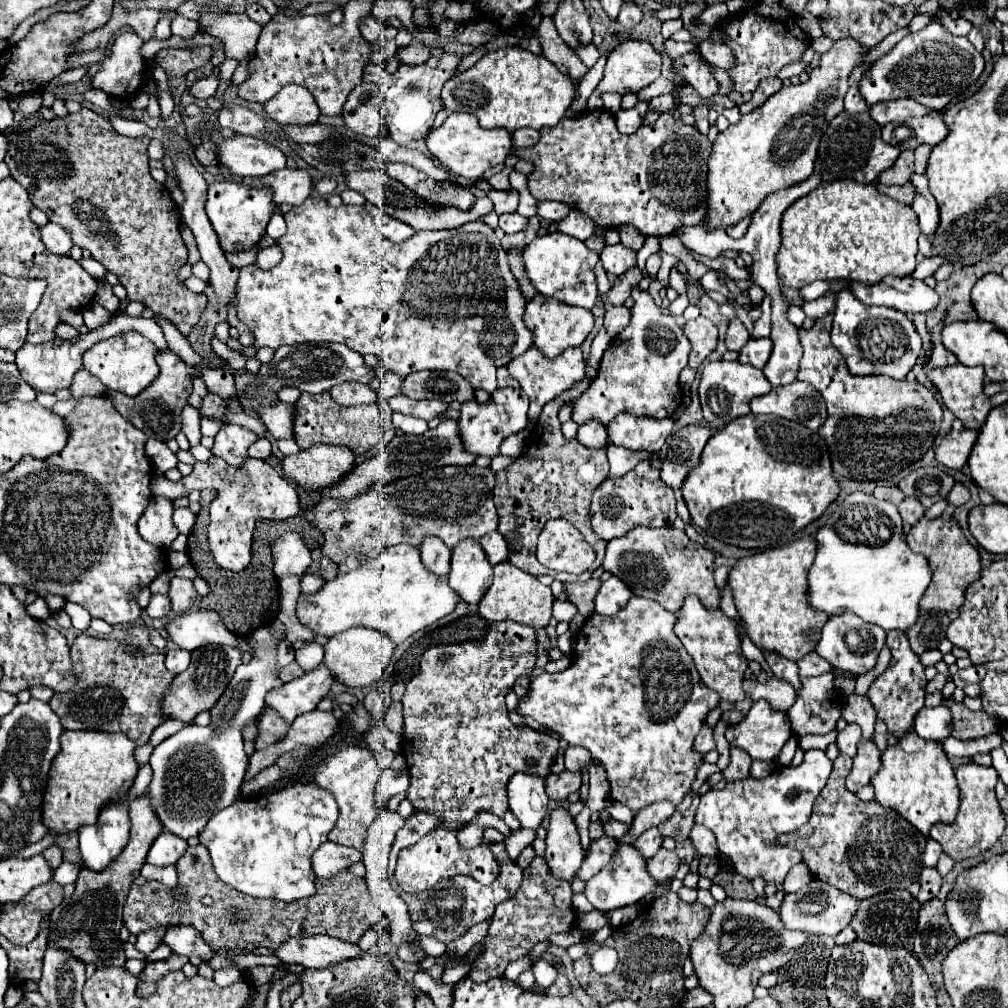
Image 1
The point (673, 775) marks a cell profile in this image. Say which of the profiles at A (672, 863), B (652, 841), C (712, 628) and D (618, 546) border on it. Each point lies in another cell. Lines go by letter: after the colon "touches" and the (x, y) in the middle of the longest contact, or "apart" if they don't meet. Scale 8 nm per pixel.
A: apart
B: apart
C: touches (693, 660)
D: touches (657, 602)

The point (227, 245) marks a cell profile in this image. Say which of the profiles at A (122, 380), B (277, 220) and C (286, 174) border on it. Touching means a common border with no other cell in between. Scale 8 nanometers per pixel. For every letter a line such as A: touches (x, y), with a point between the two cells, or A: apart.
A: apart
B: touches (269, 221)
C: touches (262, 187)

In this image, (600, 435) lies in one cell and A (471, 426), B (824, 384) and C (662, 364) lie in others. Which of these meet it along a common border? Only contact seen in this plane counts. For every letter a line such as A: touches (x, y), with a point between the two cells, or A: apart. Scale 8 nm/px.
A: apart
B: apart
C: touches (592, 420)

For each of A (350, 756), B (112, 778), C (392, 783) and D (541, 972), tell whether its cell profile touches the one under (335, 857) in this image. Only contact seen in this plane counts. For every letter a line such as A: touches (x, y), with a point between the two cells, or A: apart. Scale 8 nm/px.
A: touches (344, 845)
B: apart
C: apart
D: apart

